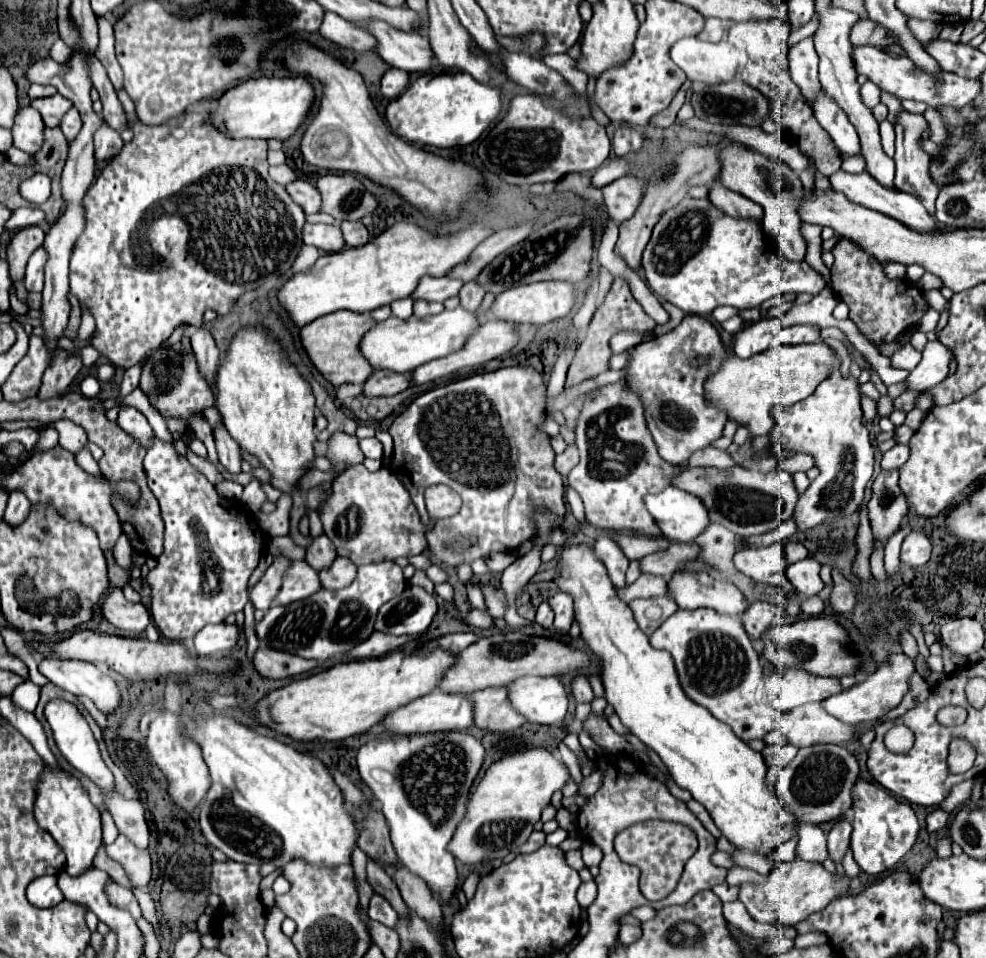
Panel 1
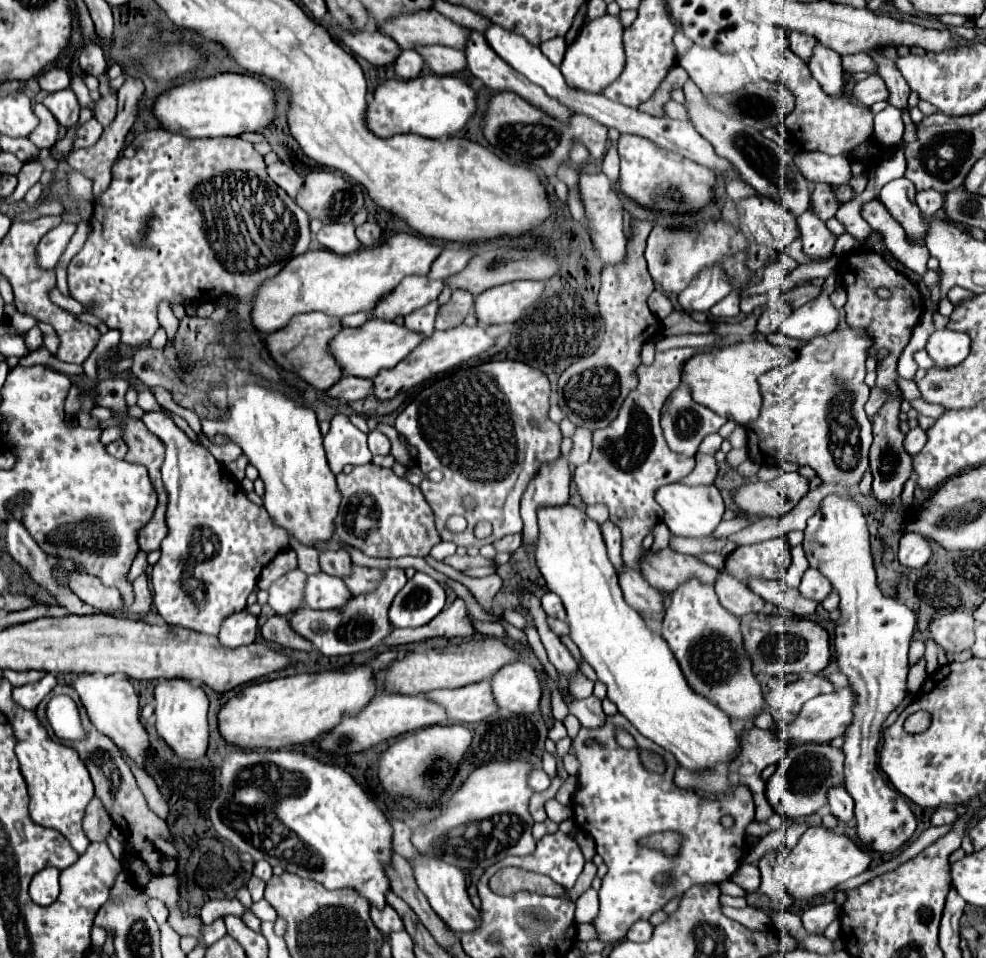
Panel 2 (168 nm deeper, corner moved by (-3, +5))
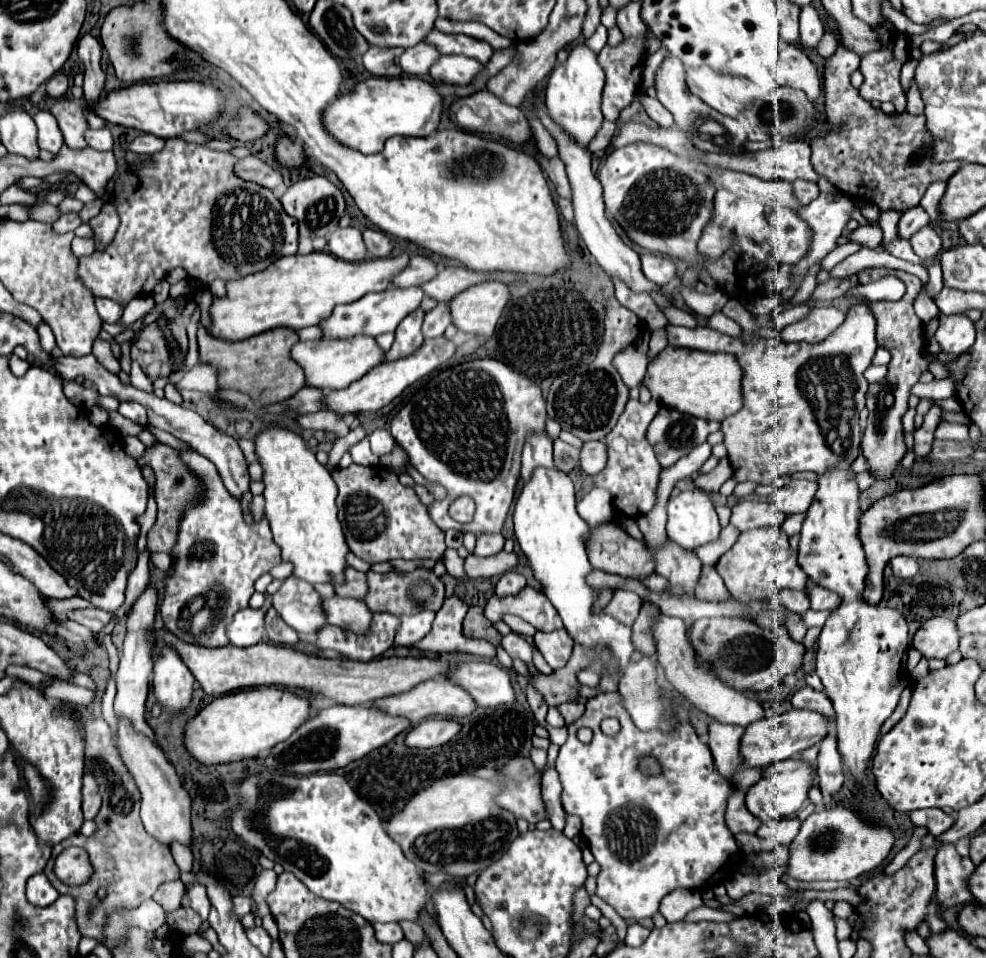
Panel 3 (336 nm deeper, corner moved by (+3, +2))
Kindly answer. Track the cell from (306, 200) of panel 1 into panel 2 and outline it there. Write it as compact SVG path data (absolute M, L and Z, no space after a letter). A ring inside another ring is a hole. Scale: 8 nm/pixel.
M281 161L267 165L267 175L269 175L281 189L285 189L285 191L289 193L289 197L293 197L293 199L297 197L301 185L303 185L303 179L297 175L297 171L291 169L289 165L281 163Z

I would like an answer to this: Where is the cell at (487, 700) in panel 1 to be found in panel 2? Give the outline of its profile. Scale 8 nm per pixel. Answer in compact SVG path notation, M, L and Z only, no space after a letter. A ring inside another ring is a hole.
M477 681L457 689L439 689L425 695L429 701L441 705L453 723L475 723L495 713L497 705L489 681Z

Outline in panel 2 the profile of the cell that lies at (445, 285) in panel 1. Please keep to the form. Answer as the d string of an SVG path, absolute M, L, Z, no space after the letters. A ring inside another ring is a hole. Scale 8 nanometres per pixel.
M405 277L399 287L377 299L375 307L371 309L371 319L395 321L395 317L399 315L405 317L407 313L435 301L443 287L443 281L429 277Z

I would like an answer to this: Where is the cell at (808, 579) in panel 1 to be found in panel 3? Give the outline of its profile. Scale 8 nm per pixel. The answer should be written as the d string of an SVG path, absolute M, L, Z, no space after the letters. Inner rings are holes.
M821 586L811 588L807 596L809 596L813 610L835 610L841 602L841 598L835 592L829 592L827 588L821 588Z

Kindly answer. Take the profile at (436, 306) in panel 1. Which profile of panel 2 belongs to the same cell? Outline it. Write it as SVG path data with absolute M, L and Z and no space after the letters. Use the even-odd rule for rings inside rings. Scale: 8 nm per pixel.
M433 301L429 305L425 305L423 309L417 309L413 313L409 313L405 317L405 325L409 331L415 331L415 333L421 333L421 335L431 335L433 333L433 321L435 321L435 313L439 309L439 303Z

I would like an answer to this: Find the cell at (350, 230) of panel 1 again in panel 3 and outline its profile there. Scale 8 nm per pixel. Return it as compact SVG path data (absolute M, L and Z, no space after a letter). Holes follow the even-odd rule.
M371 228L363 230L363 242L367 246L367 254L373 256L373 258L389 256L391 250L393 250L391 240L381 230L371 230Z

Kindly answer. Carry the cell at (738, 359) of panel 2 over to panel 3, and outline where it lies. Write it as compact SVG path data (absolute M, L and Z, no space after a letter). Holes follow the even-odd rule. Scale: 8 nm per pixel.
M665 348L651 364L645 376L645 382L653 394L659 396L661 404L669 408L679 408L685 414L697 418L709 418L723 422L727 416L739 412L743 404L741 394L741 380L743 368L733 354L719 354L719 352L703 352L693 348Z

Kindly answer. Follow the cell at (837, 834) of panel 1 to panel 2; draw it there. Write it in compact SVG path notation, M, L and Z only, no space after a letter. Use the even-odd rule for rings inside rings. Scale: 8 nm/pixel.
M843 785L831 787L827 791L827 801L829 801L829 811L841 821L841 823L849 823L853 819L853 799L851 795L845 791Z

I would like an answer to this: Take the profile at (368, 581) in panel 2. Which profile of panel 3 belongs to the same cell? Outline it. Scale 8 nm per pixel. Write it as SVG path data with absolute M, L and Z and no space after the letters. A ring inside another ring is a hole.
M369 570L367 572L367 584L369 590L363 598L367 608L371 612L389 612L389 614L413 614L421 610L417 602L411 596L411 588L415 584L429 584L433 588L431 600L427 600L427 608L437 610L439 604L443 602L443 582L431 572L431 570L415 570L407 574L379 574Z

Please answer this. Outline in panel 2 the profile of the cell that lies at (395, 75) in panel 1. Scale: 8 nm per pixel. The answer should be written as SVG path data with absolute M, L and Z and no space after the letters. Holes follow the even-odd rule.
M415 49L403 51L395 61L395 73L401 79L415 79L417 75L421 75L423 67L425 67L425 59Z

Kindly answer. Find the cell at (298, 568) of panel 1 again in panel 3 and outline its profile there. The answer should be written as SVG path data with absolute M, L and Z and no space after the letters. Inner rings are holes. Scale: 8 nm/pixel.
M333 596L329 600L323 600L321 606L327 622L333 626L353 630L353 632L365 632L369 628L371 610L365 606L363 600Z

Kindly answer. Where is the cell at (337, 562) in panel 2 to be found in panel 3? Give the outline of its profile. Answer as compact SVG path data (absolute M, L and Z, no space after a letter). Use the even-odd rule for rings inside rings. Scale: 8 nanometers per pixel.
M347 566L343 570L345 574L345 580L343 584L333 584L335 586L335 592L339 596L347 596L347 598L363 598L365 596L365 590L367 590L367 580L365 580L365 572L359 572L351 566Z

